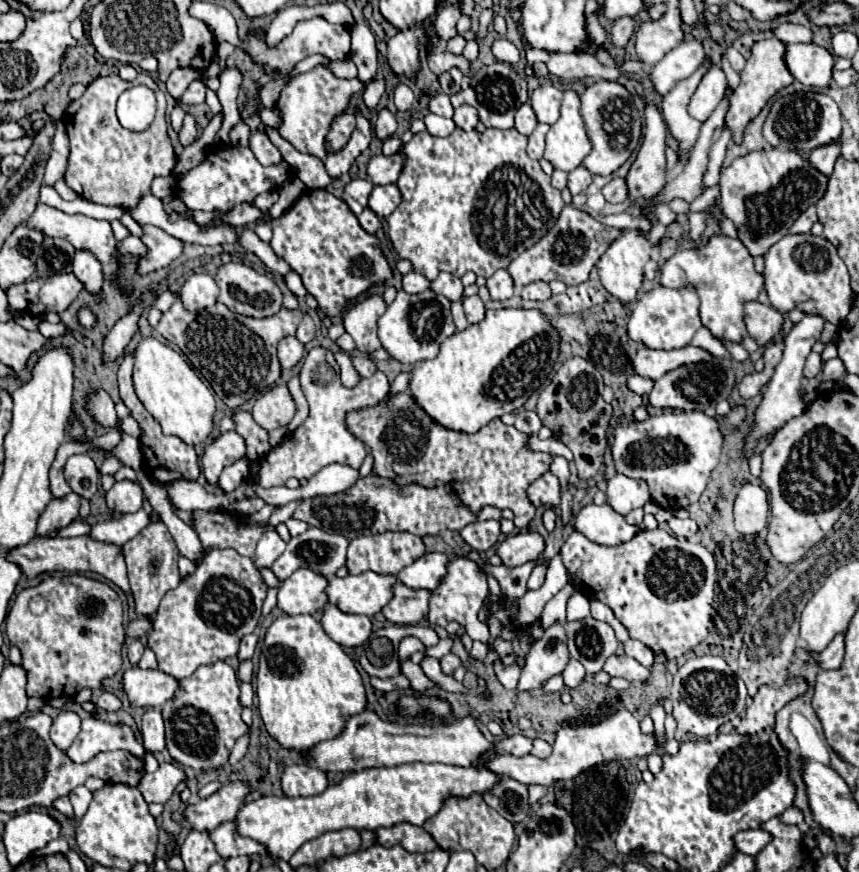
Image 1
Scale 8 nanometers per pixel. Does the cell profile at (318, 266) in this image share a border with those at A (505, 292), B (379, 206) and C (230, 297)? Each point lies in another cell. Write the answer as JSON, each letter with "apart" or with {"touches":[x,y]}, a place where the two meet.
{"A":"apart","B":"apart","C":"apart"}

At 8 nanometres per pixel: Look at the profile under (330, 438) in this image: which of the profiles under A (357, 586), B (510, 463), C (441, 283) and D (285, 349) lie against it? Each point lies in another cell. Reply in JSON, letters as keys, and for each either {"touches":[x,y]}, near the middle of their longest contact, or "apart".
{"A":"apart","B":{"touches":[351,430]},"C":"apart","D":{"touches":[303,357]}}

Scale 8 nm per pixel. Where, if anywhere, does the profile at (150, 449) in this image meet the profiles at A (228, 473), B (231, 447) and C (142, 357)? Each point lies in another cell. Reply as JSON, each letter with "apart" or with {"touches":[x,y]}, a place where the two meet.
{"A":"apart","B":{"touches":[200,467]},"C":{"touches":[149,411]}}

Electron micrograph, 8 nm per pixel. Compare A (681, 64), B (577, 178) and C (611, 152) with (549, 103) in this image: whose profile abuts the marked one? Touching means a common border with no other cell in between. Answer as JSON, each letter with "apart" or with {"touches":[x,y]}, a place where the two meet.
{"A":"apart","B":"apart","C":"apart"}

